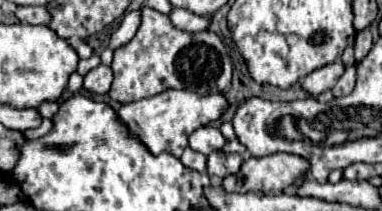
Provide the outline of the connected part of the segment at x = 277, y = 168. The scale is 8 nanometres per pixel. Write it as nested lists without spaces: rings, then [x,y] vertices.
[[[277,152],[265,158],[247,158],[237,174],[223,180],[227,192],[281,192],[295,184],[295,180],[307,174],[311,164],[295,154]]]

